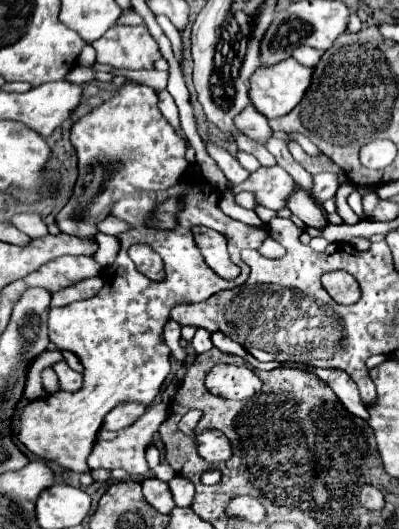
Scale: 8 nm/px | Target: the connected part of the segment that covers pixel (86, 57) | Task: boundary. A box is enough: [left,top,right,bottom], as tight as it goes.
[77,44,96,66]

